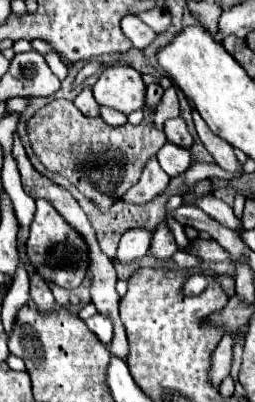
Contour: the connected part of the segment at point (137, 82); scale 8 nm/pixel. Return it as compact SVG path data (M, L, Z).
M111 66L99 76L93 94L99 104L131 114L133 110L143 108L145 84L133 66Z

